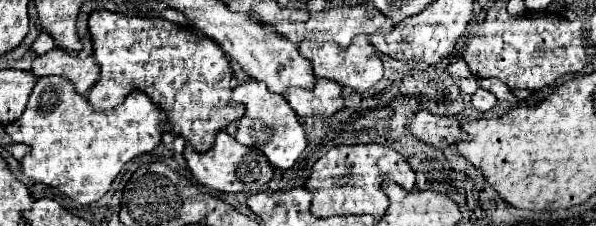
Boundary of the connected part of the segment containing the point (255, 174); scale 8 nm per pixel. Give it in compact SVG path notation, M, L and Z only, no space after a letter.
M219 131L213 147L205 153L197 153L197 151L189 149L189 145L187 145L183 157L187 159L187 165L193 173L193 177L197 179L197 183L201 183L209 189L215 189L215 191L223 191L223 193L255 191L255 189L267 185L273 177L273 167L267 161L267 157L263 157L263 153L259 153L259 149L255 149L255 147L243 147L227 131Z

